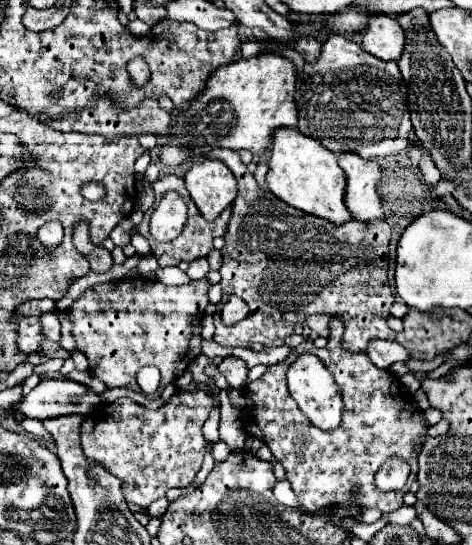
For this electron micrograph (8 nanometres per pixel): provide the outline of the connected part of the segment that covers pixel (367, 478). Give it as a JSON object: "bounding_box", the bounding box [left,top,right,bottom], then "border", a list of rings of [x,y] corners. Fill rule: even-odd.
{"bounding_box":[241,347,429,513],"border":[[[327,347],[321,351],[321,359],[327,363],[327,369],[333,373],[341,389],[343,419],[335,431],[321,431],[299,411],[287,391],[285,373],[287,363],[293,359],[295,355],[289,355],[281,363],[267,367],[261,379],[251,381],[245,387],[247,403],[241,409],[241,423],[247,429],[247,435],[261,439],[271,449],[273,457],[287,469],[287,481],[291,483],[297,499],[309,511],[341,505],[353,499],[353,493],[357,493],[355,503],[361,509],[391,513],[403,507],[403,495],[417,477],[417,455],[429,437],[429,423],[423,417],[423,411],[389,371],[375,367],[367,359],[367,353]],[[395,455],[411,465],[409,483],[401,491],[379,491],[373,483],[373,475]]]}

